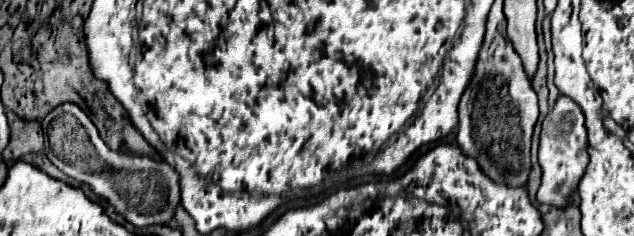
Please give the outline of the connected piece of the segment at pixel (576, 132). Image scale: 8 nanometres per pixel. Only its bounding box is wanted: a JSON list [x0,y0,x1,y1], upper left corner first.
[538,96,586,206]

